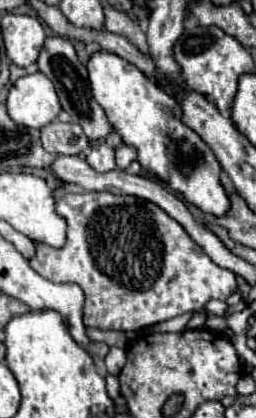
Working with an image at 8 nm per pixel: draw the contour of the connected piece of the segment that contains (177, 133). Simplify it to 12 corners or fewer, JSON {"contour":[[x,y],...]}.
{"contour":[[107,51],[95,101],[143,171],[203,213],[231,201],[177,99]]}

